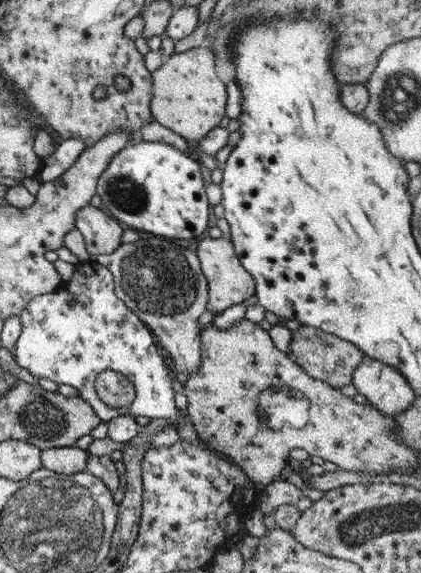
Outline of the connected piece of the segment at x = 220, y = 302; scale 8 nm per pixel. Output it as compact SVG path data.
M210 238L201 240L197 246L200 269L208 282L207 309L217 314L228 307L243 303L246 299L254 298L256 282L240 263L231 240L225 238Z

